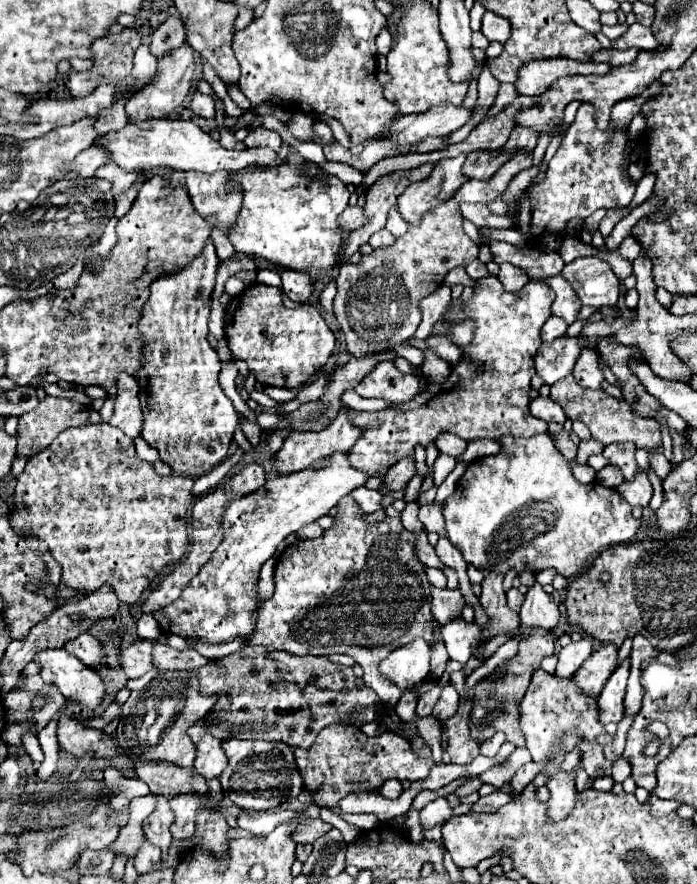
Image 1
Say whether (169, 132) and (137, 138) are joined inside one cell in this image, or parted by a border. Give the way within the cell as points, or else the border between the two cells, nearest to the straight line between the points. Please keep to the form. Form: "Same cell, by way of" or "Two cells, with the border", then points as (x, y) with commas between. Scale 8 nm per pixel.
Same cell, by way of (153, 139)

